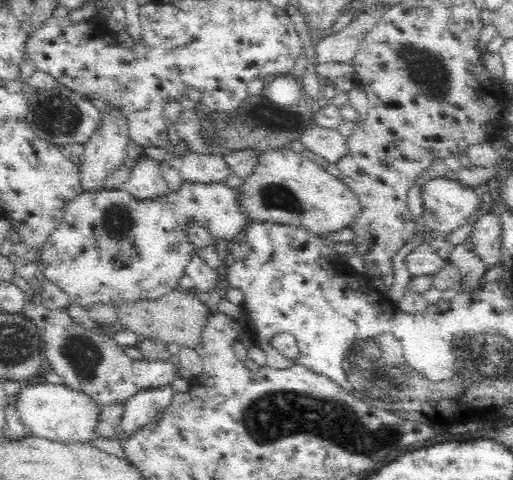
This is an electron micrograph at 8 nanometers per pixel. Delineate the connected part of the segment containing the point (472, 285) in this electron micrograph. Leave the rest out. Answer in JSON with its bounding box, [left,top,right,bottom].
[446,239,491,292]

